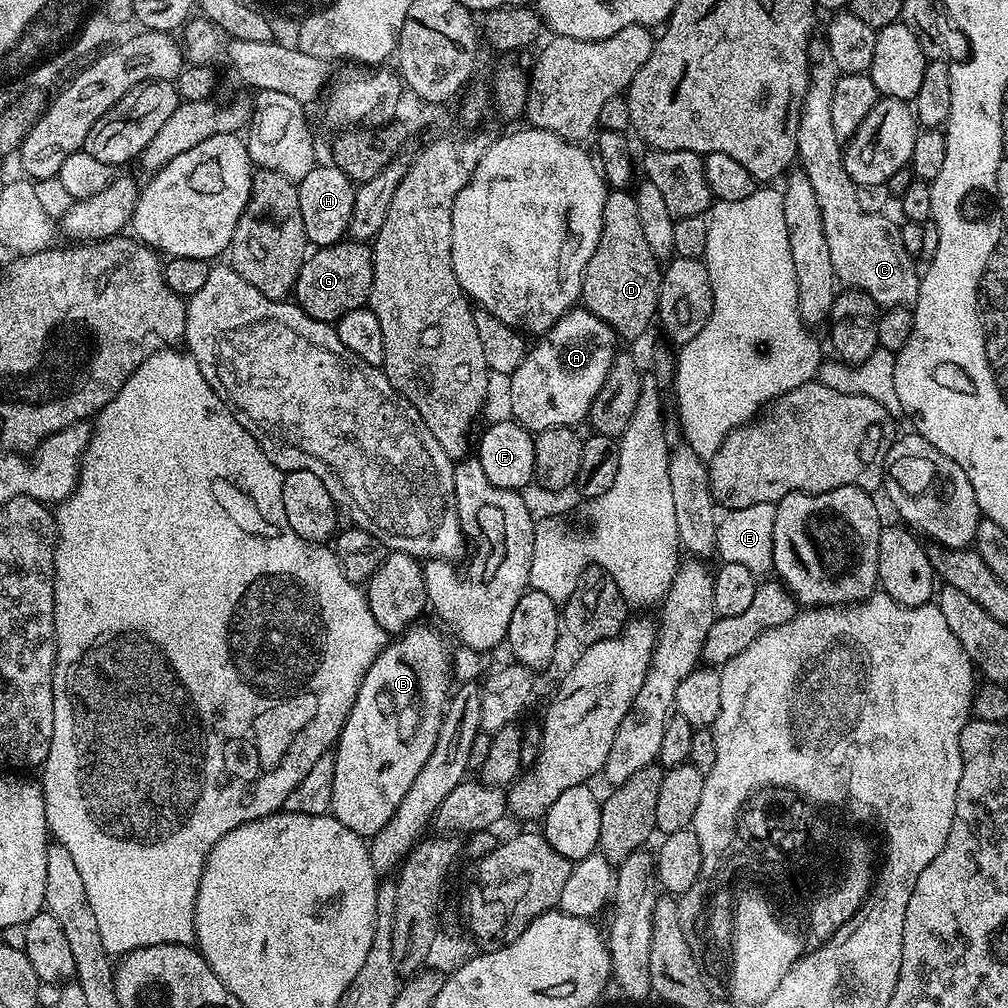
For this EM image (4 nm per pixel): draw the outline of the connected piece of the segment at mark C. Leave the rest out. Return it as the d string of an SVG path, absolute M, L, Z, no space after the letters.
M813 38L808 41L808 89L802 102L802 114L798 122L798 146L796 155L799 167L810 178L814 186L814 198L818 198L818 210L822 214L822 230L826 230L826 246L830 246L830 262L834 262L834 274L841 285L857 292L865 292L881 309L906 308L915 305L920 293L921 273L916 272L917 261L902 246L900 224L892 221L888 214L863 212L858 206L858 185L846 174L844 149L838 134L834 134L834 125L830 123L830 98L834 98L834 86L841 76L830 54L827 39Z

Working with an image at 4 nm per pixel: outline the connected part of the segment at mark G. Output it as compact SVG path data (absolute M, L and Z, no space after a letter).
M345 238L338 244L316 248L305 259L296 279L294 300L310 318L335 322L350 314L350 310L358 310L367 305L373 282L374 262L371 247L367 243Z

